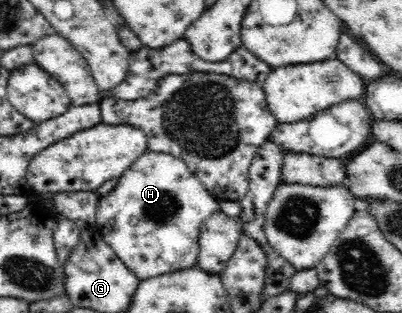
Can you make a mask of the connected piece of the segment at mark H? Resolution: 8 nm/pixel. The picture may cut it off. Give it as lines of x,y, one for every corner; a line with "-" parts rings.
147,150
123,172
110,192
100,196
96,209
96,224
103,227
103,239
120,260
140,280
146,280
175,273
179,269
197,267
200,250
198,237
203,220
219,210
220,201
207,191
202,181
195,177
181,158

